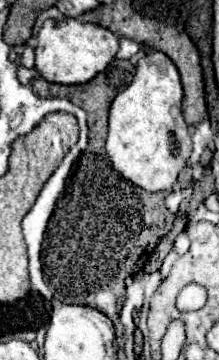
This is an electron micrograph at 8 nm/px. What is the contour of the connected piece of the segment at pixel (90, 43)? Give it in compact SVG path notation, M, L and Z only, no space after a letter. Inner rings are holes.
M48 19L38 33L36 45L36 65L38 75L50 83L58 85L78 85L88 83L94 75L104 71L118 51L120 39L100 25L82 23L78 19Z

